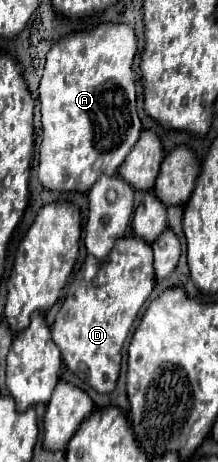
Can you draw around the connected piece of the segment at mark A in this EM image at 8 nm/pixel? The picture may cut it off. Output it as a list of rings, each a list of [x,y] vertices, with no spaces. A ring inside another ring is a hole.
[[[98,24],[86,32],[72,32],[52,44],[40,88],[40,122],[42,122],[42,144],[40,144],[40,172],[38,178],[48,190],[80,190],[88,192],[102,172],[116,174],[132,146],[136,144],[142,124],[136,112],[136,82],[134,82],[134,56],[138,50],[136,32],[130,24]]]

